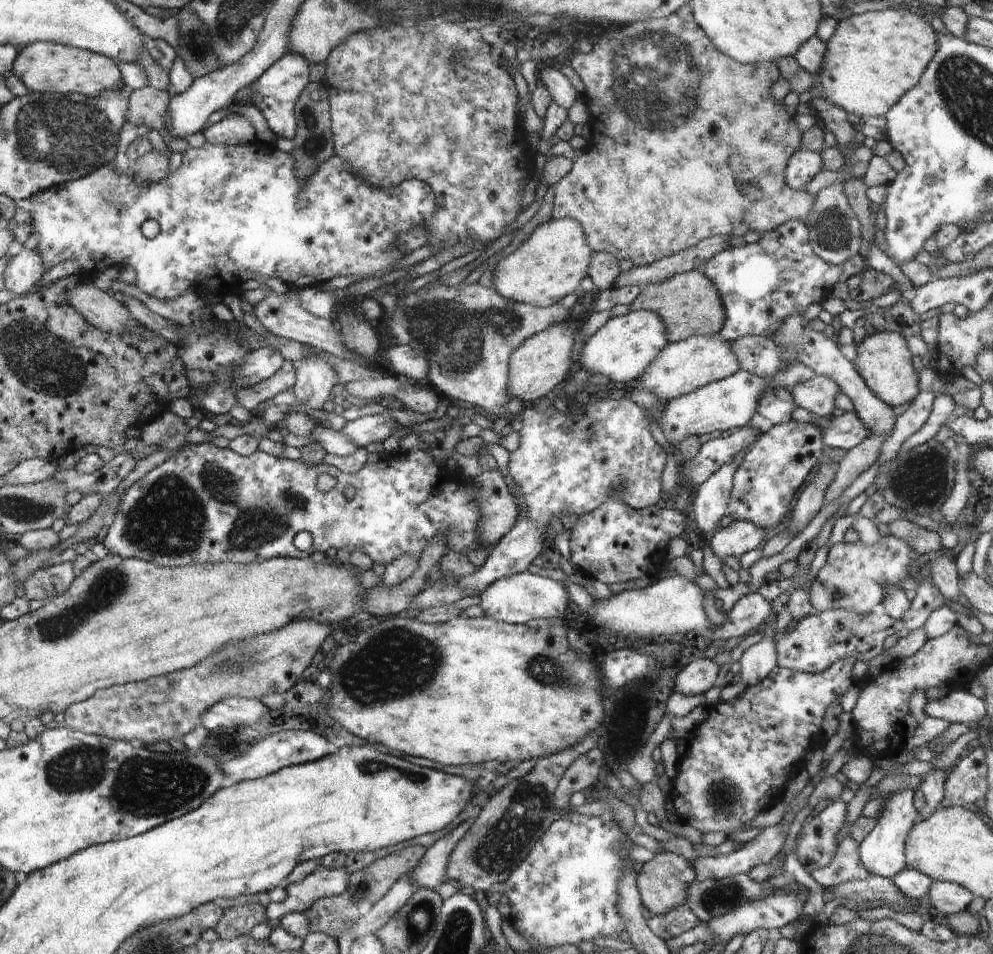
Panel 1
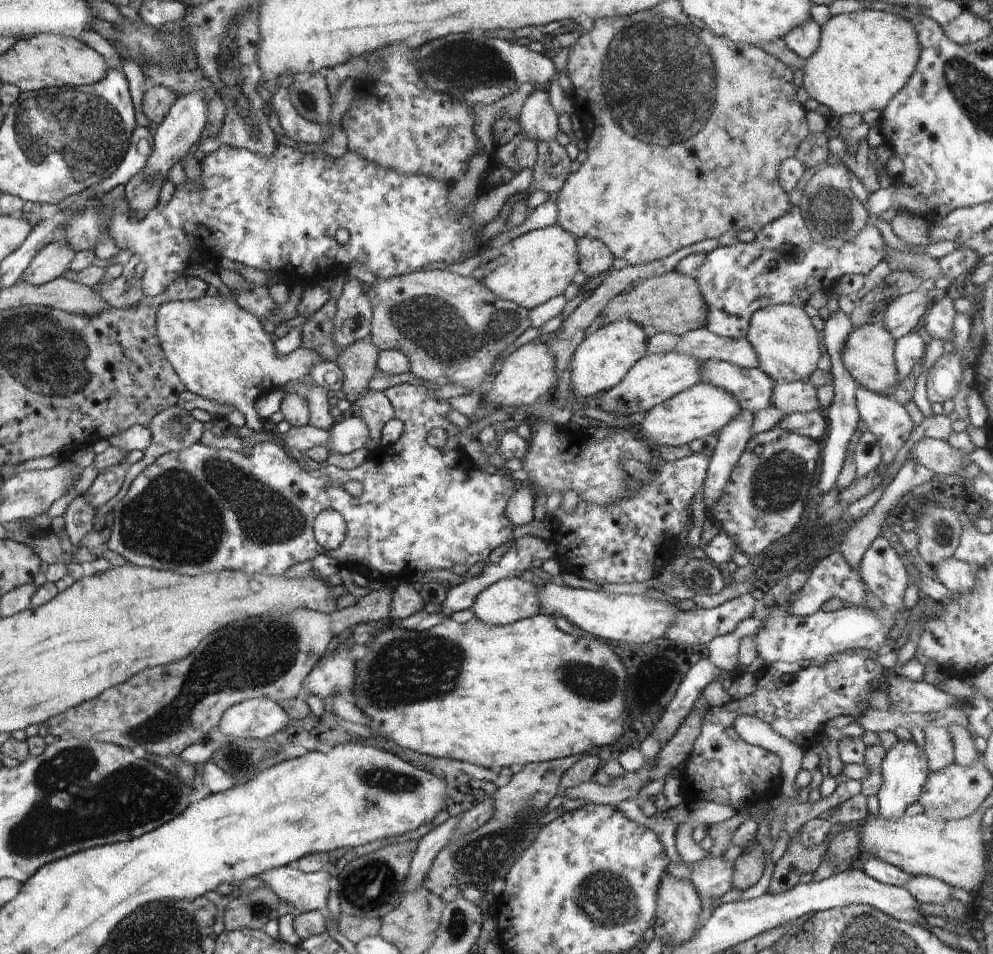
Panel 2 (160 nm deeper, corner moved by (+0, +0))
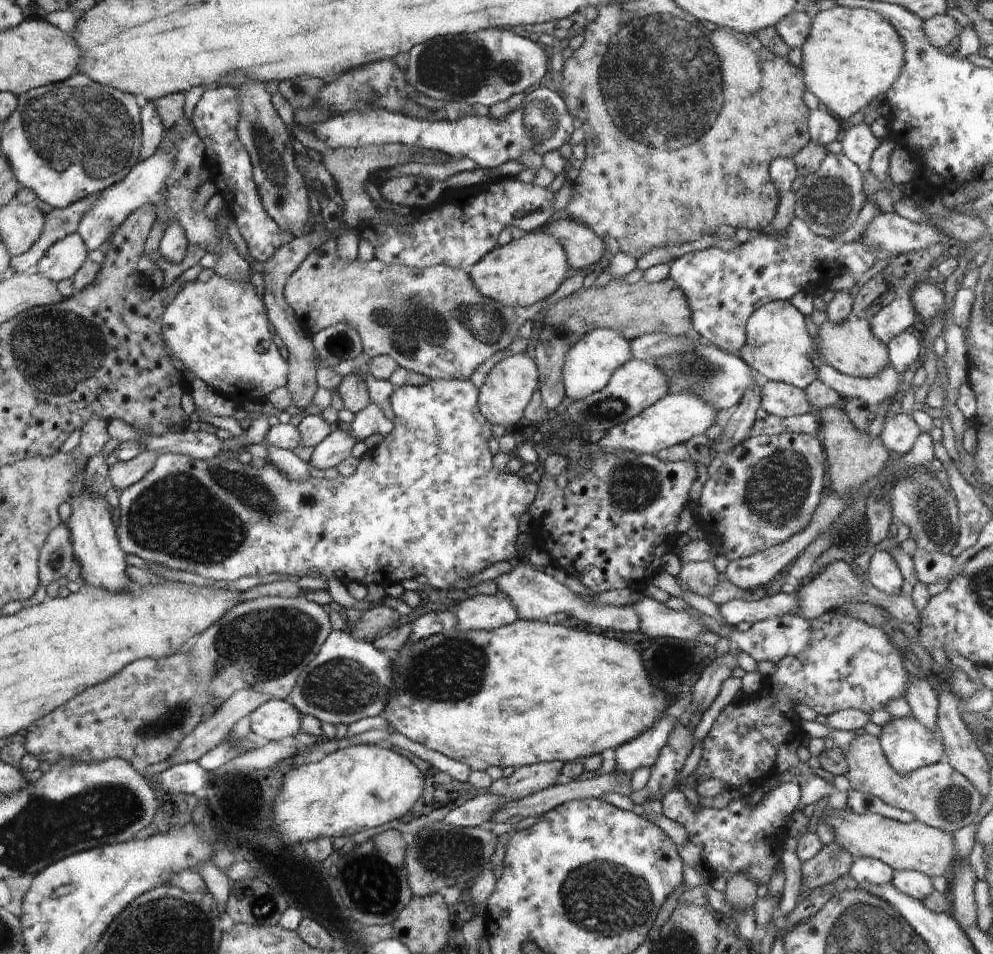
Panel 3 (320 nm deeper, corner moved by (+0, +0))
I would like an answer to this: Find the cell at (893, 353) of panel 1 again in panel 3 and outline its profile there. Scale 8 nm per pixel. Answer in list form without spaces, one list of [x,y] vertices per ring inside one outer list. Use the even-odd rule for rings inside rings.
[[[850,317],[839,323],[826,321],[817,328],[817,351],[824,364],[831,366],[842,374],[854,377],[870,378],[889,364],[887,346],[883,345],[873,334],[870,322]]]

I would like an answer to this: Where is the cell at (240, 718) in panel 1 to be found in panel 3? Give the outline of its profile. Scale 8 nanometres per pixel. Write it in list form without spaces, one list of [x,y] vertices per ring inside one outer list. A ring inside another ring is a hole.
[[[270,699],[249,714],[252,732],[269,741],[290,738],[300,730],[301,712],[288,700]]]

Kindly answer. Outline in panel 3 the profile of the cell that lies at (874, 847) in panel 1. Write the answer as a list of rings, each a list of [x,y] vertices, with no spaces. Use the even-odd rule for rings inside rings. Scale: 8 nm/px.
[[[912,714],[907,717],[893,716],[887,724],[881,726],[881,734],[878,738],[890,766],[903,775],[917,768],[947,760],[939,734],[925,727]]]

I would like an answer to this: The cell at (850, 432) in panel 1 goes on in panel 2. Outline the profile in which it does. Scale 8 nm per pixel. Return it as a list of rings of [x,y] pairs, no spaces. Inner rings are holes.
[[[822,410],[784,415],[776,425],[781,429],[822,442],[826,435],[826,418]]]

